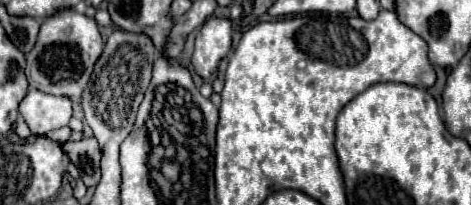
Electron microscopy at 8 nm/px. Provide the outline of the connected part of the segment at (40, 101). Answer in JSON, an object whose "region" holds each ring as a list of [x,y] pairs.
{"region":[[[31,89],[19,103],[19,113],[27,121],[33,135],[47,135],[49,131],[63,127],[71,119],[71,99],[55,97],[37,89]]]}

